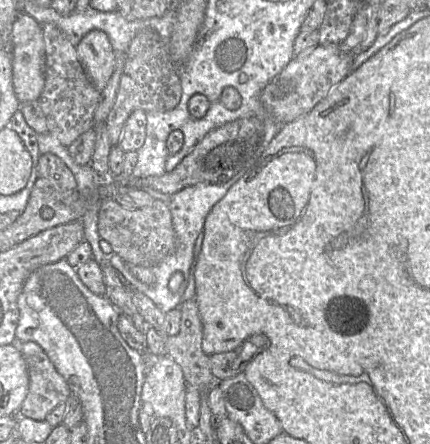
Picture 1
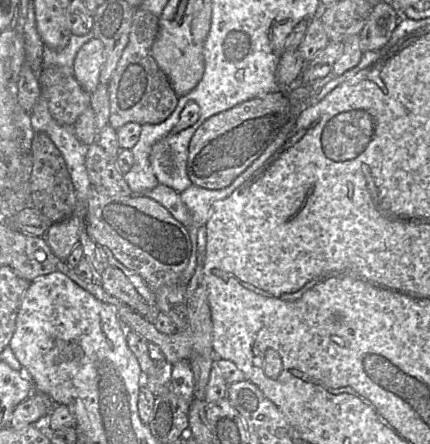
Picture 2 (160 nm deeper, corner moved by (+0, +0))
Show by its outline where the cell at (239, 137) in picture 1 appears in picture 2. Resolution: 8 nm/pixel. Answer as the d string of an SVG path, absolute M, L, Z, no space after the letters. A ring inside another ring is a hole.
M296 84L245 101L205 120L189 144L187 173L191 182L212 190L228 187L279 136L288 138L299 114L317 94L317 85Z

